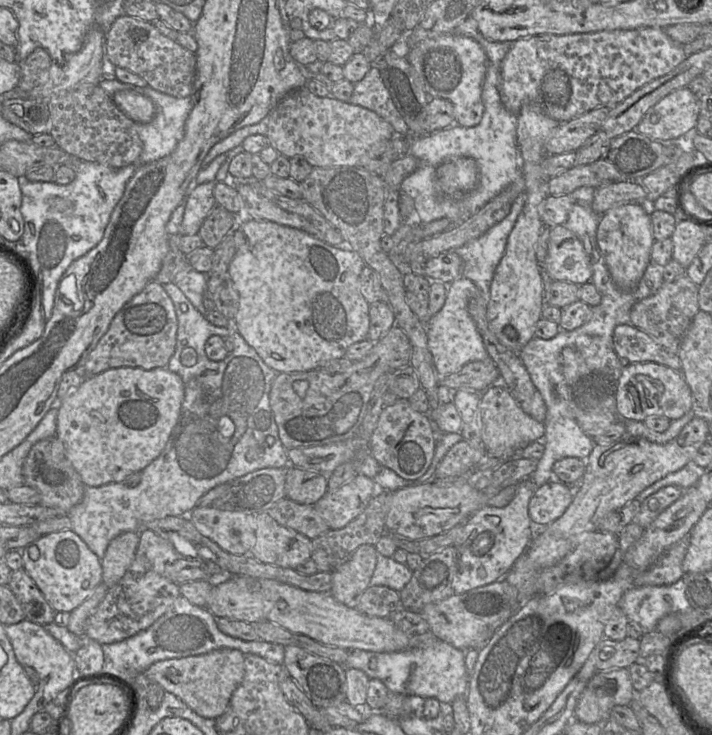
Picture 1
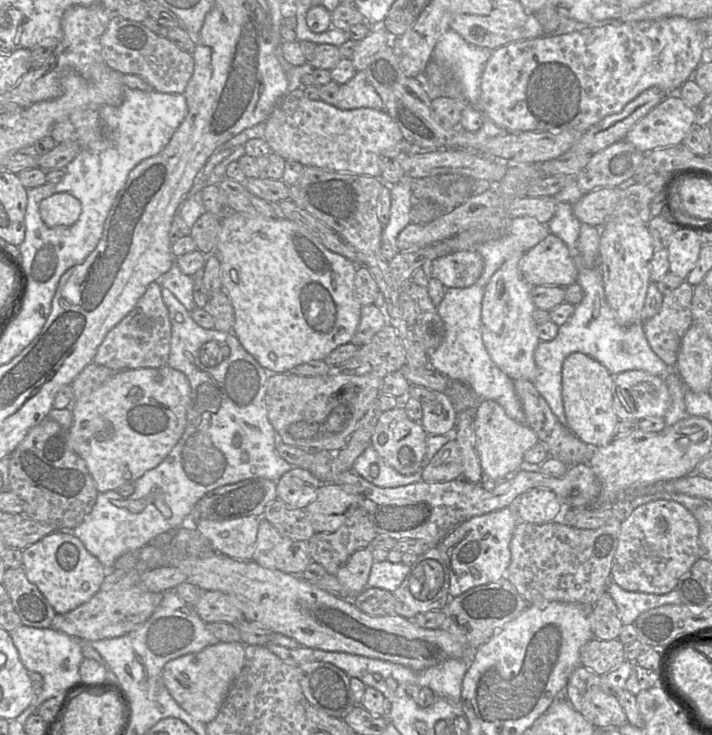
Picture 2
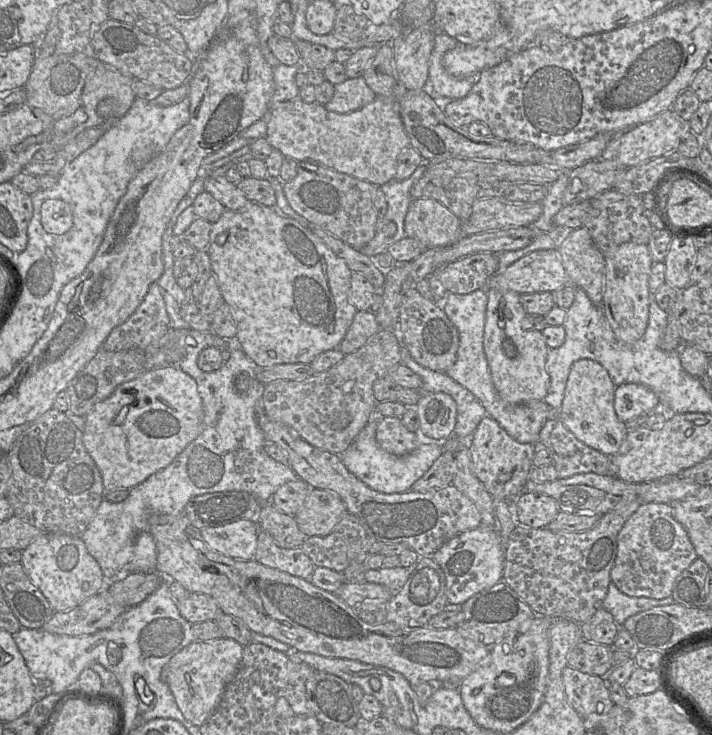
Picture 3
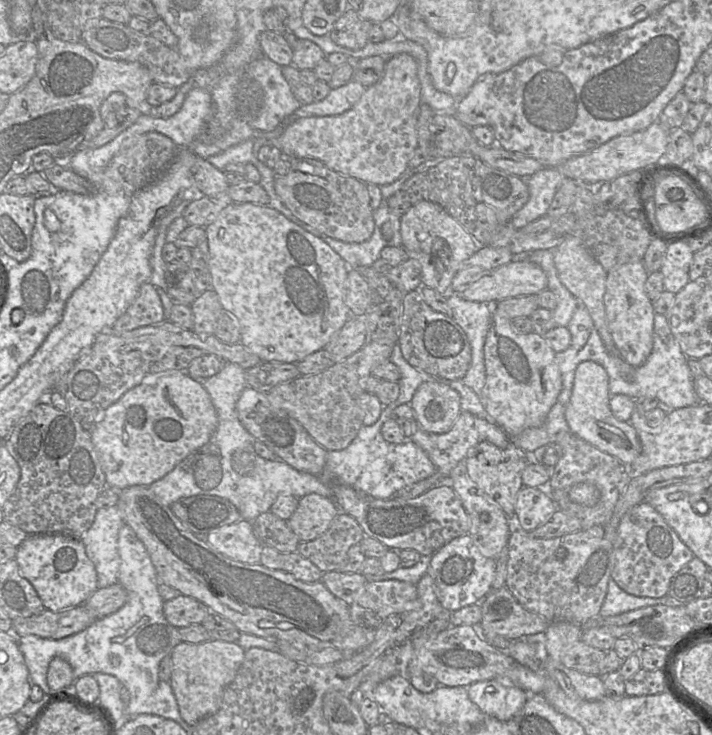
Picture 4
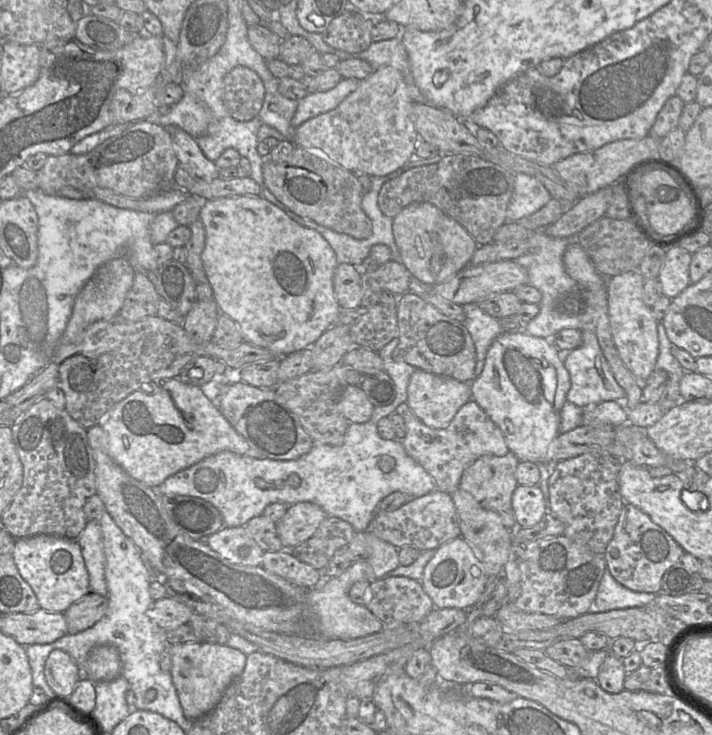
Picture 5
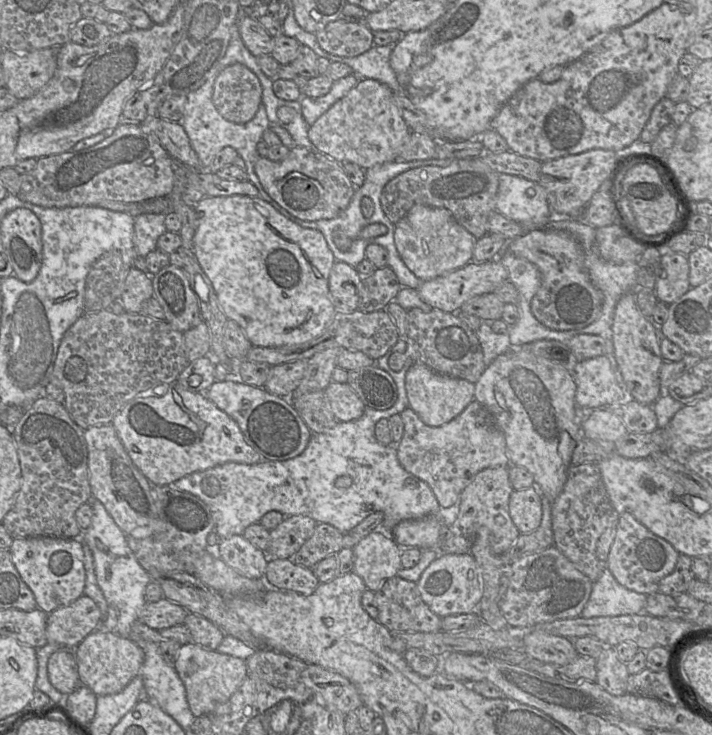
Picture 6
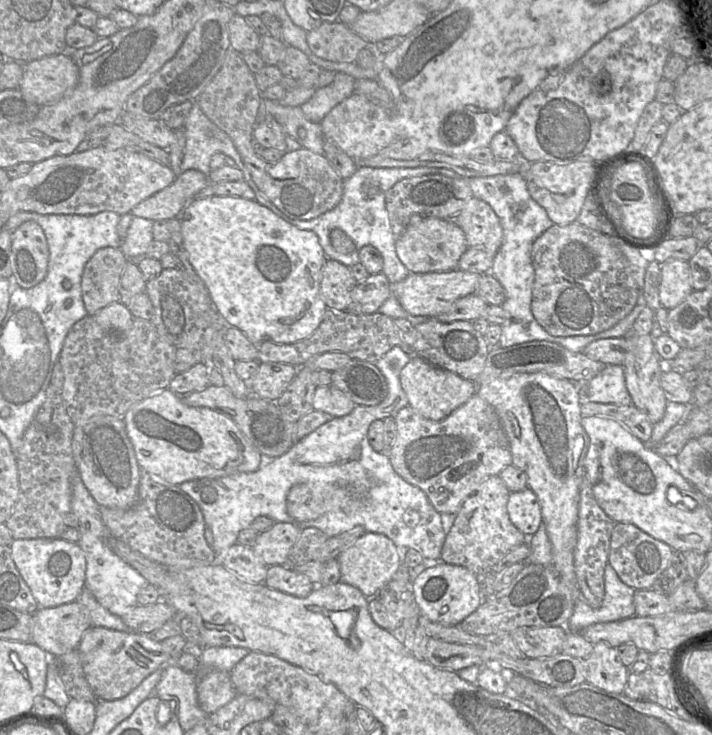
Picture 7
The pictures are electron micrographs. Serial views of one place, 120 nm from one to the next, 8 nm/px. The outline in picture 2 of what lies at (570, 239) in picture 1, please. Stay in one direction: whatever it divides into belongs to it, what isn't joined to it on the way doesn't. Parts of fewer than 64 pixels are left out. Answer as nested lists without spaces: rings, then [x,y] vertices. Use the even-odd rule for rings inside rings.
[[[552,233],[523,255],[519,269],[525,281],[533,287],[551,285],[566,288],[577,282],[578,270],[567,246]]]

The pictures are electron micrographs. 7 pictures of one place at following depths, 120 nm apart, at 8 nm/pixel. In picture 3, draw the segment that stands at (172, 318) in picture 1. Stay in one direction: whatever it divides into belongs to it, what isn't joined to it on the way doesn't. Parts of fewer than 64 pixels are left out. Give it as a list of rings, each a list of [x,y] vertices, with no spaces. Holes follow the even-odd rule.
[[[152,283],[136,311],[121,325],[115,327],[102,348],[117,352],[133,348],[157,347],[159,340],[170,329],[170,318],[166,311],[161,287]]]

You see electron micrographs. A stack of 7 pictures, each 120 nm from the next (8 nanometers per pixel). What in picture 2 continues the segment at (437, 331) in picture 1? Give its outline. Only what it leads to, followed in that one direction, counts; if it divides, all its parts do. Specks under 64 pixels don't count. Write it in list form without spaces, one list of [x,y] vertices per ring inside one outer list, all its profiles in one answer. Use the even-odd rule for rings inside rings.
[[[474,284],[467,288],[447,288],[437,311],[445,324],[445,338],[441,345],[428,352],[429,365],[434,371],[446,376],[450,380],[460,381],[471,388],[479,399],[494,400],[505,410],[507,416],[519,424],[527,425],[527,419],[521,402],[515,392],[513,380],[503,373],[492,361],[482,339],[481,308],[484,288]]]

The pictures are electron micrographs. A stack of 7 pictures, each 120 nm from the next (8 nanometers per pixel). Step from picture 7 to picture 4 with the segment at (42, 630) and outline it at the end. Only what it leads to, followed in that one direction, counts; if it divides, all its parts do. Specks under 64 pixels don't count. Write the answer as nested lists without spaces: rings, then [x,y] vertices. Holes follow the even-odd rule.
[[[115,583],[106,588],[98,588],[82,605],[85,605],[96,620],[118,611],[127,598],[126,589],[120,583]]]

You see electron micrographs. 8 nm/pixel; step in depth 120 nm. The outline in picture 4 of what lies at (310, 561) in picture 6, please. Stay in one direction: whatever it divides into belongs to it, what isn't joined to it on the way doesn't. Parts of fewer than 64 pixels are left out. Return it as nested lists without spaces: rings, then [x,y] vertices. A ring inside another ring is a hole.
[[[340,512],[324,534],[315,540],[301,542],[297,552],[323,573],[338,571],[344,565],[349,549],[359,545],[364,536],[357,521]]]

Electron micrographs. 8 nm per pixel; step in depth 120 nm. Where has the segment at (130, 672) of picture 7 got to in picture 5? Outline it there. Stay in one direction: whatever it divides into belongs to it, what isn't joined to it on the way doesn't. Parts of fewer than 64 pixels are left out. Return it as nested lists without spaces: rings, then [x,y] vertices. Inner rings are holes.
[[[112,645],[94,647],[88,654],[82,669],[82,678],[94,683],[108,682],[121,676],[121,660]]]

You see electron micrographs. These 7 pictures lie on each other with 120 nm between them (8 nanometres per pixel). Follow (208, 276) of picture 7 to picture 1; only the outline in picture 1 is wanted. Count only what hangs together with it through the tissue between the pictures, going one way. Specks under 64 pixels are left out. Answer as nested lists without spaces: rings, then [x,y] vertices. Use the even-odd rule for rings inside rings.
[[[248,219],[246,221],[237,221],[232,233],[236,252],[229,264],[227,273],[230,275],[234,288],[239,295],[238,311],[232,321],[232,327],[257,352],[268,367],[277,373],[316,370],[328,361],[343,358],[349,346],[367,339],[370,326],[370,304],[365,300],[360,291],[359,276],[365,263],[357,252],[351,250],[346,244],[342,247],[331,246],[303,230],[267,220]]]

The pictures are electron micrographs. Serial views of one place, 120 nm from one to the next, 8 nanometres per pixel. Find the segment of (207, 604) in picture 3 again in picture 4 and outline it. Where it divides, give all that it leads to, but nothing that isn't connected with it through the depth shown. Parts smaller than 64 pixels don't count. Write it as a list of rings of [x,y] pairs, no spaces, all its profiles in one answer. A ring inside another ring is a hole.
[[[182,594],[163,603],[166,620],[177,628],[200,624],[209,612],[202,602]]]

